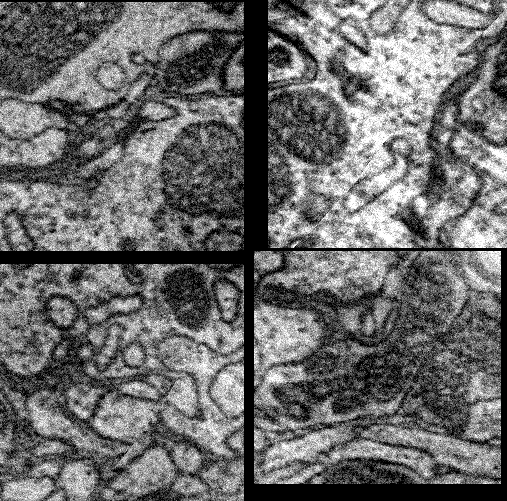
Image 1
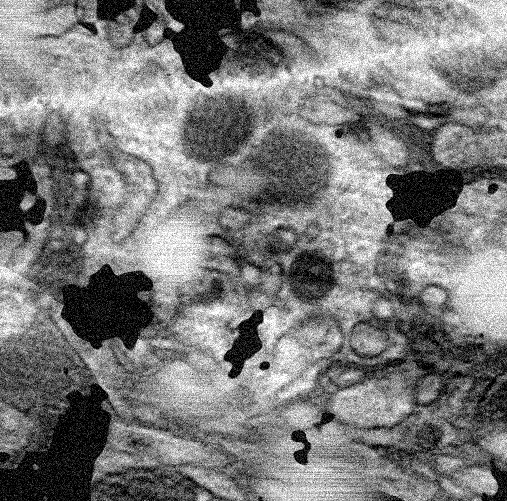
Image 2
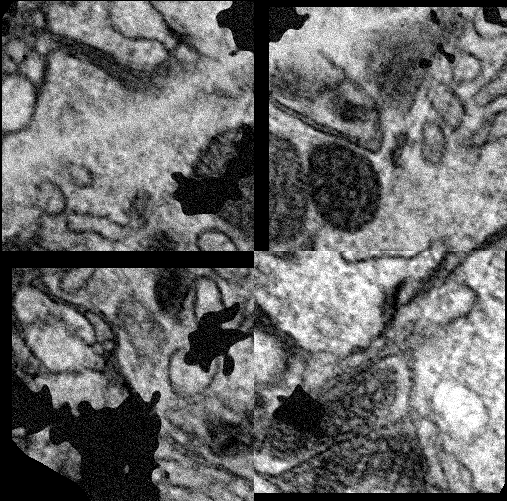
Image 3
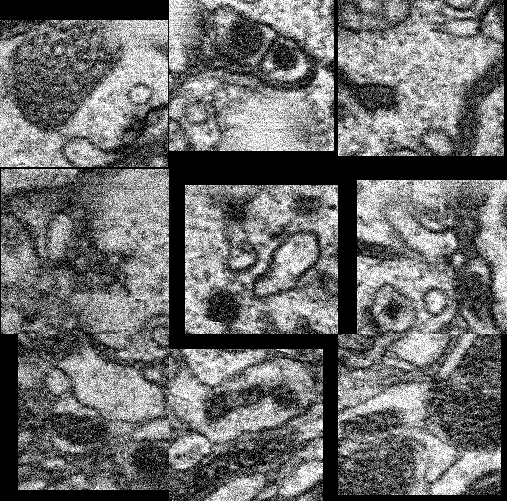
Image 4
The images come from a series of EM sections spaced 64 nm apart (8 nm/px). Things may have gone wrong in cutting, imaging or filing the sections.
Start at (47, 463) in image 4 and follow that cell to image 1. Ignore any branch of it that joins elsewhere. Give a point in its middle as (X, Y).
(51, 469)

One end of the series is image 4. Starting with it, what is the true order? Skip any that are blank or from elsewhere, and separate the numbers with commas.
4, 2, 1, 3

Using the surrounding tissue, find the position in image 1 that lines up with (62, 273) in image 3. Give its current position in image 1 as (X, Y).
(94, 358)

